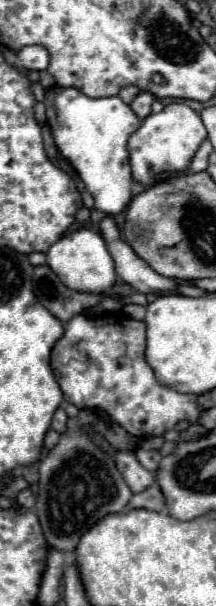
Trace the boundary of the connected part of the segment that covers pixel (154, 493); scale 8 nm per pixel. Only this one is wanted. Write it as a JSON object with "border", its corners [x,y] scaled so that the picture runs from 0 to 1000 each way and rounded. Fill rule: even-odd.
{"border":[[[694,800],[676,810],[630,814],[593,830],[593,843],[611,843],[611,840],[759,843],[759,823],[750,823],[750,814],[731,810],[731,800]]]}

